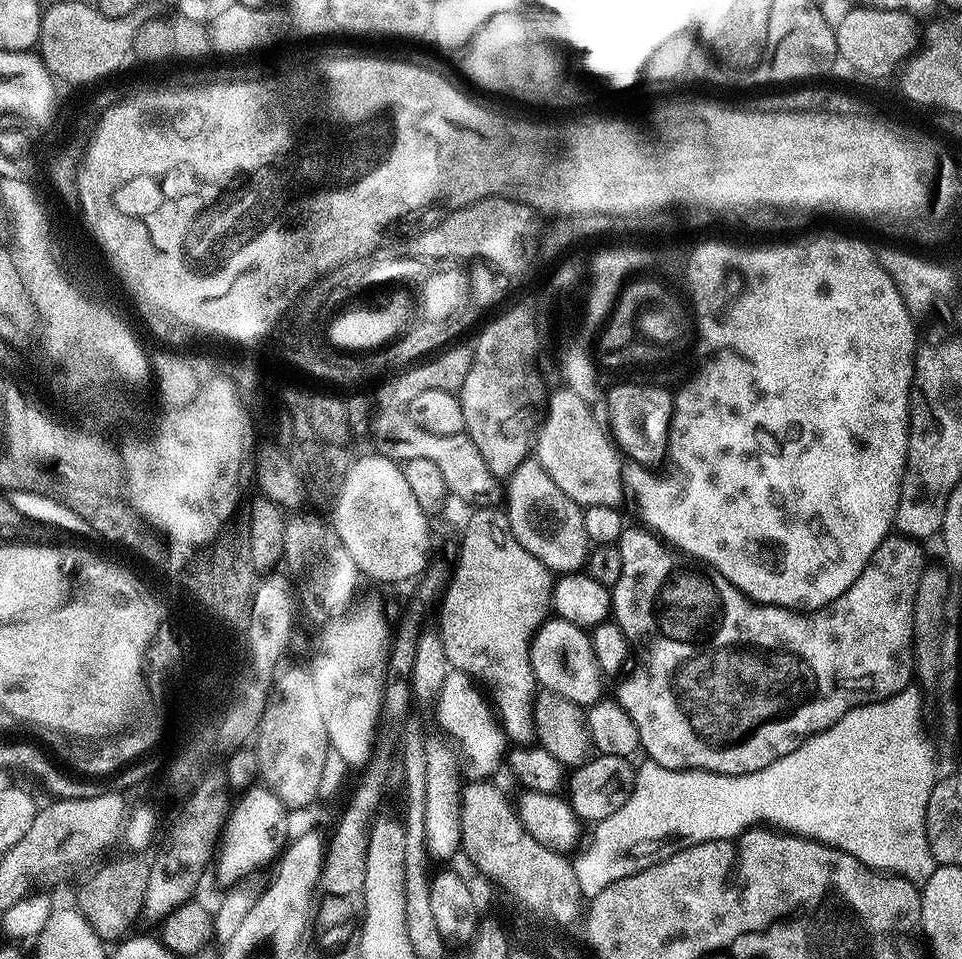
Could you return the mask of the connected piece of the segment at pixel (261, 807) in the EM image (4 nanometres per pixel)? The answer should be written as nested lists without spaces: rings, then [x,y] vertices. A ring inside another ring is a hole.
[[[252,788],[241,800],[237,799],[228,814],[228,821],[224,823],[222,843],[218,848],[218,872],[221,877],[229,876],[229,881],[239,881],[239,876],[256,872],[268,863],[271,865],[285,851],[286,841],[289,839],[290,808],[279,792],[268,788]]]

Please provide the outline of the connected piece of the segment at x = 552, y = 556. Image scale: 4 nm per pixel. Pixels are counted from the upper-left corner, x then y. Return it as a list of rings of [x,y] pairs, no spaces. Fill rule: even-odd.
[[[535,458],[522,461],[506,480],[506,511],[512,533],[538,562],[542,562],[553,574],[581,571],[588,563],[590,541],[586,534],[584,508],[565,494],[546,474],[546,466]],[[508,484],[508,488],[507,488]]]

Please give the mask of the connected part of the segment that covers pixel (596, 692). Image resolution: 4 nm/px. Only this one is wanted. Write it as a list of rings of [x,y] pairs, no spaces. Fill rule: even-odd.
[[[559,618],[545,620],[532,639],[530,662],[536,683],[543,691],[562,694],[562,698],[570,698],[570,702],[581,706],[591,706],[601,699],[602,673],[594,658],[591,635],[585,629]]]

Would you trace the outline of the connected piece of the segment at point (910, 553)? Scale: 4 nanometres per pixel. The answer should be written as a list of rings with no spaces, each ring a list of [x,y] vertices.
[[[626,526],[618,541],[622,554],[622,578],[610,589],[612,593],[612,616],[615,624],[628,639],[629,645],[640,655],[640,660],[648,668],[648,680],[624,680],[616,688],[616,703],[630,714],[634,726],[638,726],[638,738],[643,755],[649,760],[658,762],[670,770],[687,772],[717,772],[727,776],[741,776],[760,772],[766,766],[778,762],[786,754],[798,750],[810,737],[832,728],[850,710],[867,704],[877,704],[879,700],[898,694],[909,687],[914,680],[912,663],[912,631],[914,630],[914,598],[918,594],[920,575],[925,572],[924,552],[919,543],[899,534],[889,535],[887,540],[878,546],[872,561],[862,570],[862,574],[850,586],[850,590],[836,599],[832,604],[815,610],[800,611],[788,608],[774,608],[769,604],[757,604],[748,599],[722,574],[711,570],[701,570],[688,564],[675,564],[672,561],[673,549],[660,538],[642,526]]]

